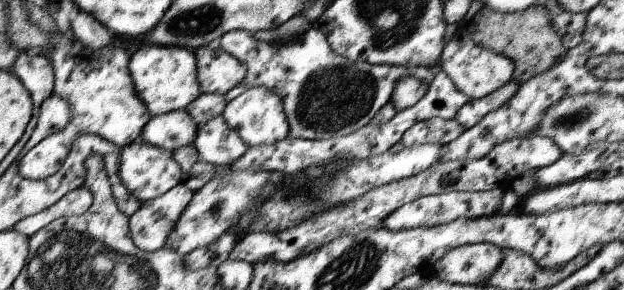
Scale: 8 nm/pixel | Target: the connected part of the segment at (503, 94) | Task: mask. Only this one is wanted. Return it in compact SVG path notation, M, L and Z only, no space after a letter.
M510 80L497 90L490 92L487 96L481 97L480 99L471 99L458 110L454 119L457 120L461 126L464 126L465 129L476 125L482 116L485 116L488 112L495 110L505 101L508 101L508 98L511 97L512 94L515 94L518 86L519 83Z

